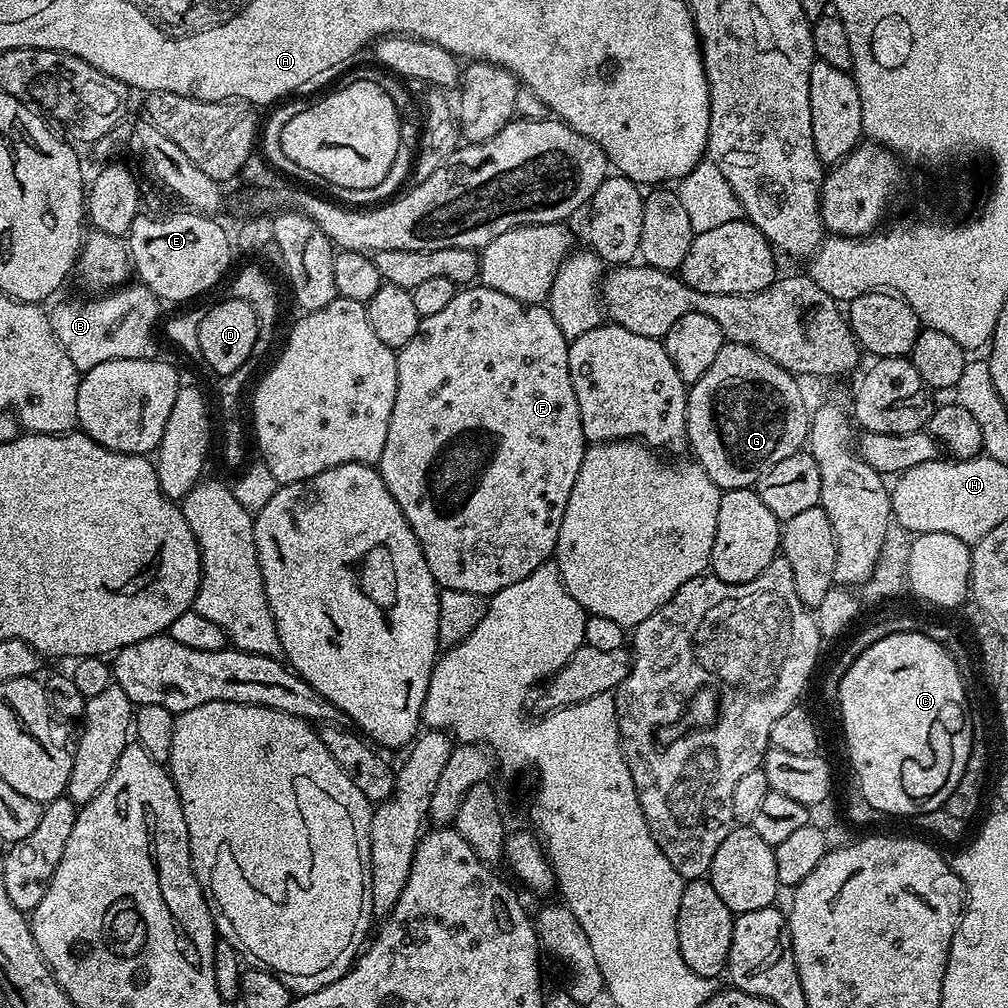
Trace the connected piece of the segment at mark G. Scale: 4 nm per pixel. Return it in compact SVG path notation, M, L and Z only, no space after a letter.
M725 342L718 350L714 362L710 362L710 370L706 370L706 374L702 374L702 378L698 378L688 388L688 409L686 410L687 447L690 449L690 452L692 448L693 454L696 455L693 456L695 463L699 464L703 472L721 490L752 488L762 478L762 474L766 474L766 470L770 470L770 466L778 466L778 462L782 462L782 458L790 458L790 454L801 451L805 447L810 427L810 407L808 408L807 402L804 401L804 392L800 389L799 383L801 384L801 381L793 373L787 372L785 368L778 366L774 362L770 362L770 358L758 354L758 350L750 350L750 346Z

